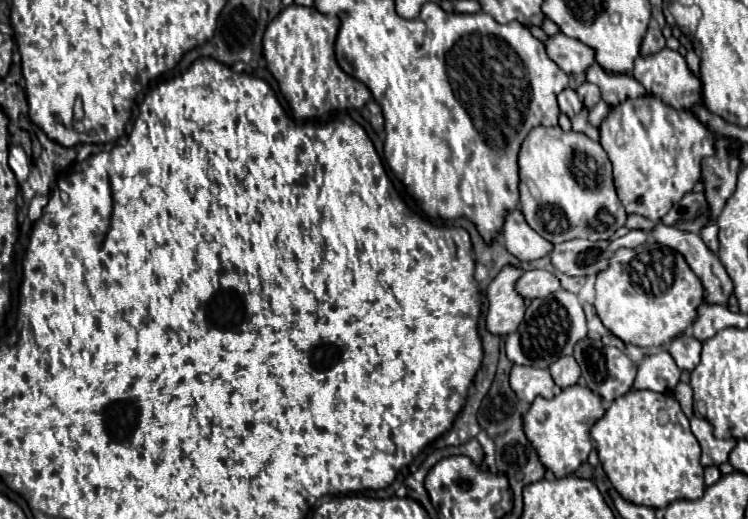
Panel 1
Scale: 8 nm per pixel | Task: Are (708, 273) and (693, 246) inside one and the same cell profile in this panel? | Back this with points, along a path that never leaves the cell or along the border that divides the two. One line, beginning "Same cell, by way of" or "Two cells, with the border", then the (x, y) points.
Same cell, by way of (704, 258)

